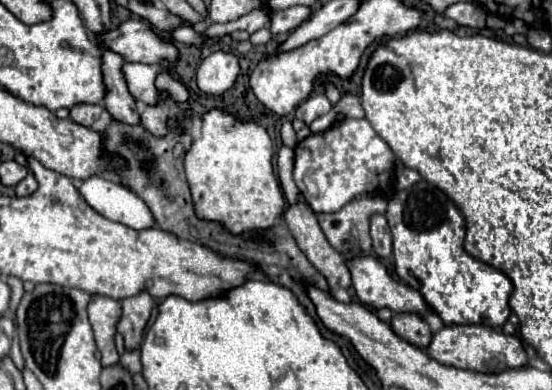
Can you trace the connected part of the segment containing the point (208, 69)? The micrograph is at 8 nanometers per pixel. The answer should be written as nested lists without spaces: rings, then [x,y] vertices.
[[[214,51],[198,67],[198,87],[208,95],[228,91],[240,73],[238,57],[226,51]]]

